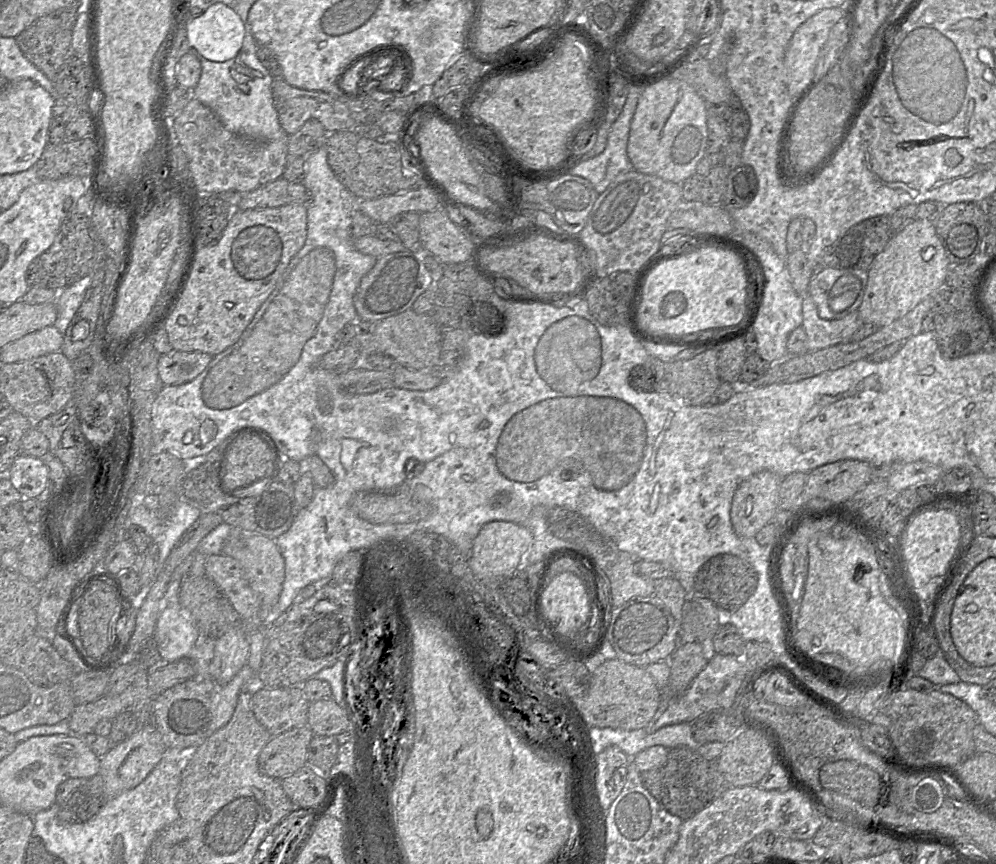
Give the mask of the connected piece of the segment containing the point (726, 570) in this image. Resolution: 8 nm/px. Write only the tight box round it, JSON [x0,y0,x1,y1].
[694,554,757,616]

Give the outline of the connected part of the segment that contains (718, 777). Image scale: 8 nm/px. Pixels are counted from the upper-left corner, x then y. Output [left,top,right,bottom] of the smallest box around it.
[640,746,728,820]

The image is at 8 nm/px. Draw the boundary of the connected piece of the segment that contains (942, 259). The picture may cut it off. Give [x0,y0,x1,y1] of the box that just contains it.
[857,220,950,327]

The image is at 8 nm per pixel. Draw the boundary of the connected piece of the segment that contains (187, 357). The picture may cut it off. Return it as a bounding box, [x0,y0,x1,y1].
[157,350,213,385]

